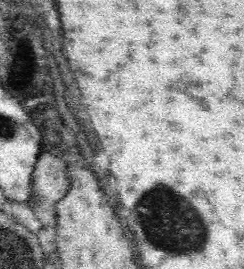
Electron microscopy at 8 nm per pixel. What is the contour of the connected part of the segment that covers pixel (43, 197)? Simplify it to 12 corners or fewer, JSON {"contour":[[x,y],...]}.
{"contour":[[41,152],[29,207],[57,227],[56,202],[68,191],[61,156]]}

